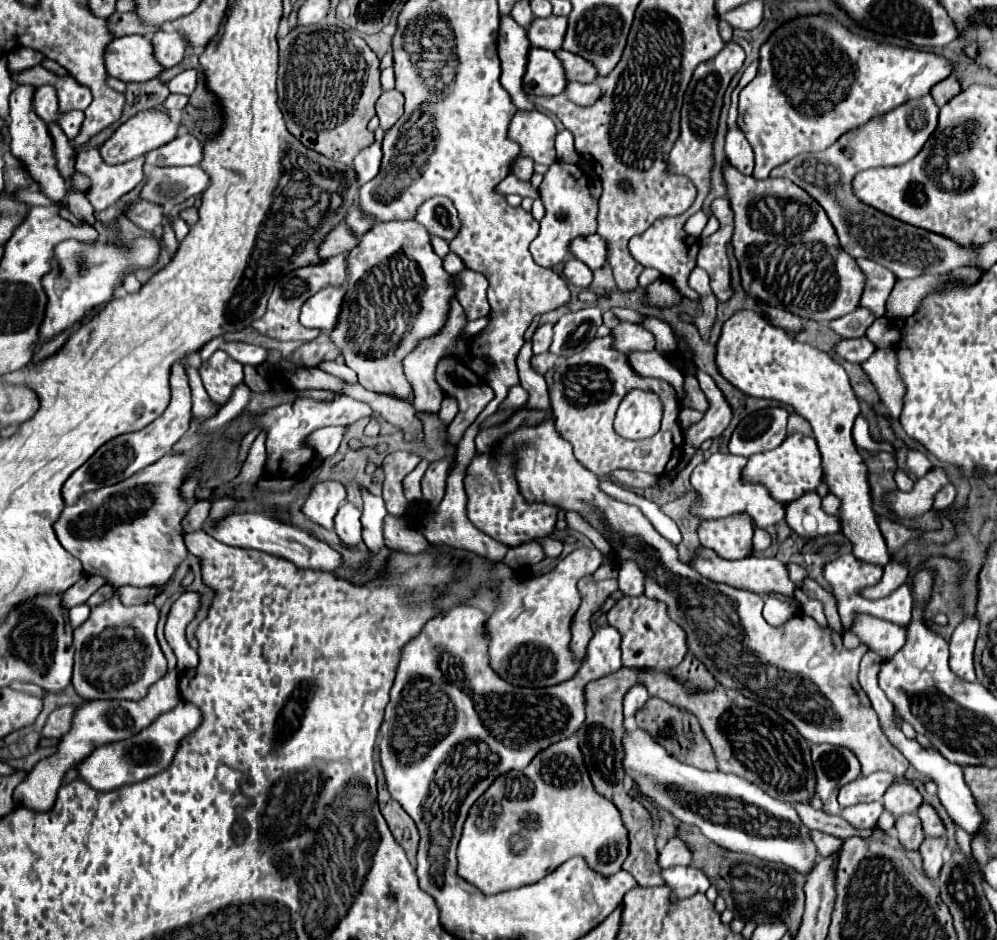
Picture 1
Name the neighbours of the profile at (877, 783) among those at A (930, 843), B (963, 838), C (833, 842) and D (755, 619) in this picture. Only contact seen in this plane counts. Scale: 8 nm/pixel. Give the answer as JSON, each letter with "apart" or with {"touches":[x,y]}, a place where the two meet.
{"A":"apart","B":"apart","C":"apart","D":{"touches":[882,771]}}

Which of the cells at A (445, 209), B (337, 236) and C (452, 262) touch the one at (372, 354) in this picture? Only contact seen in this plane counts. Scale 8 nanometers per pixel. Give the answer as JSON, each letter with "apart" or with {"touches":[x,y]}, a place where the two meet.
{"A":{"touches":[423,226]},"B":{"touches":[354,248]},"C":{"touches":[444,268]}}

